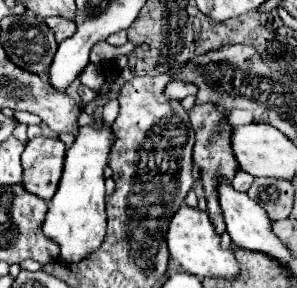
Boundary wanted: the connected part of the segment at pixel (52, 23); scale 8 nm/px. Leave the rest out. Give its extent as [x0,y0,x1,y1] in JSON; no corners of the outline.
[46,16,76,40]

